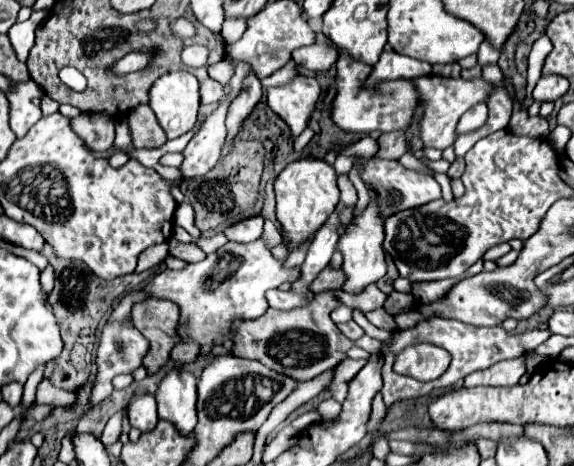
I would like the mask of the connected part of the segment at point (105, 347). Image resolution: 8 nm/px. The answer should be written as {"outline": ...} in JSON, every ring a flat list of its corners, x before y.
{"outline":[[118,321,118,323,106,323,100,335,100,347,98,347,98,355,96,355,96,365,98,365,98,377,96,377,96,387,92,391,92,399,90,403,96,405,100,401,104,401,110,393,112,393,112,379,120,373,132,373,134,369,138,369,144,361,144,357,150,351,150,343,148,339,144,339,144,335,134,327,132,321]]}

